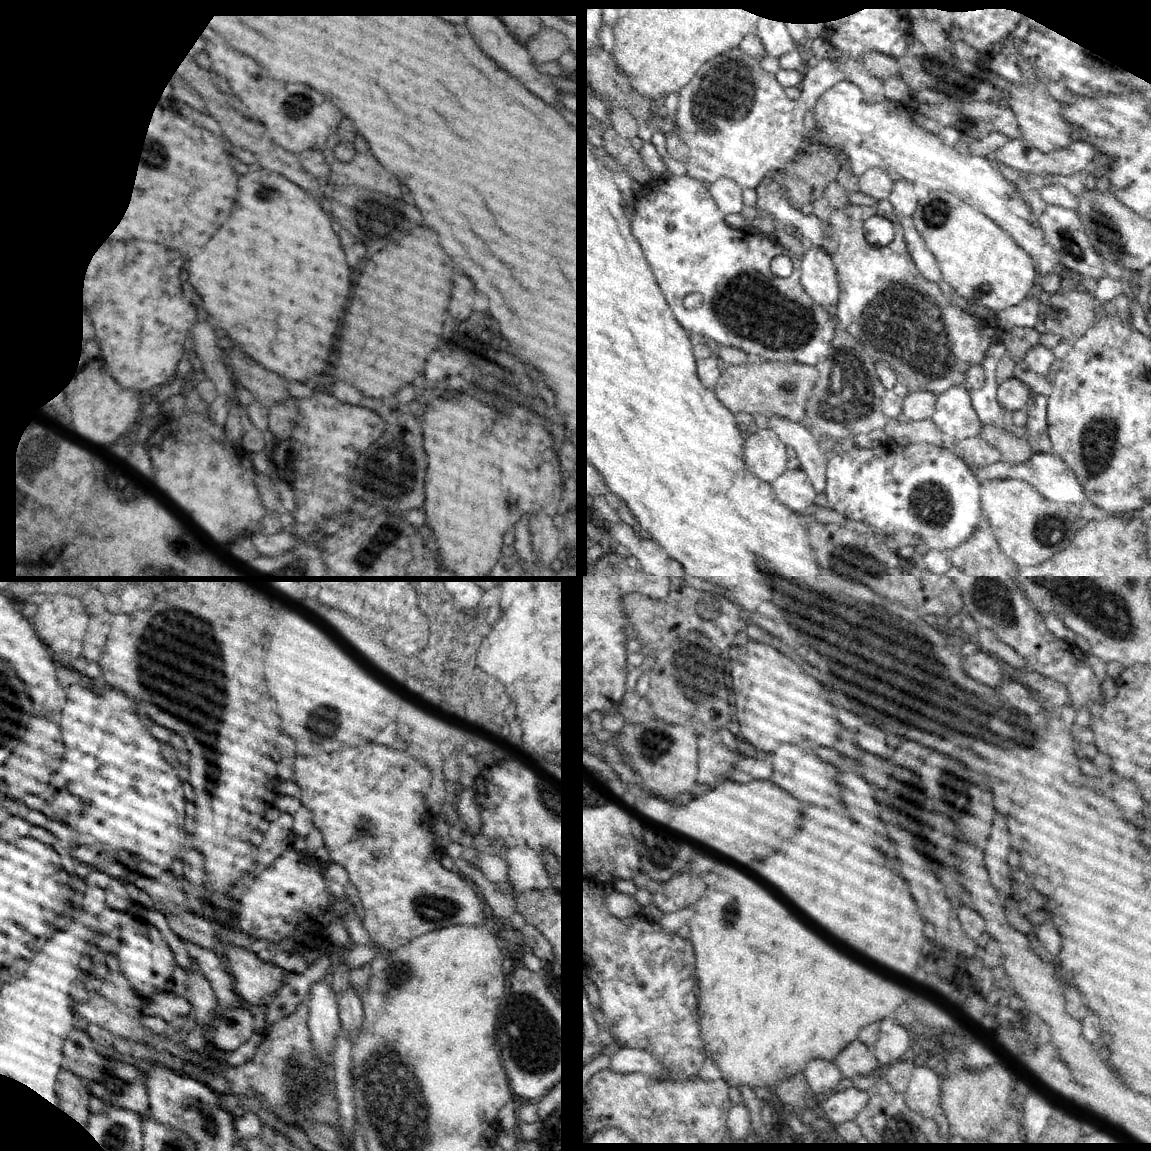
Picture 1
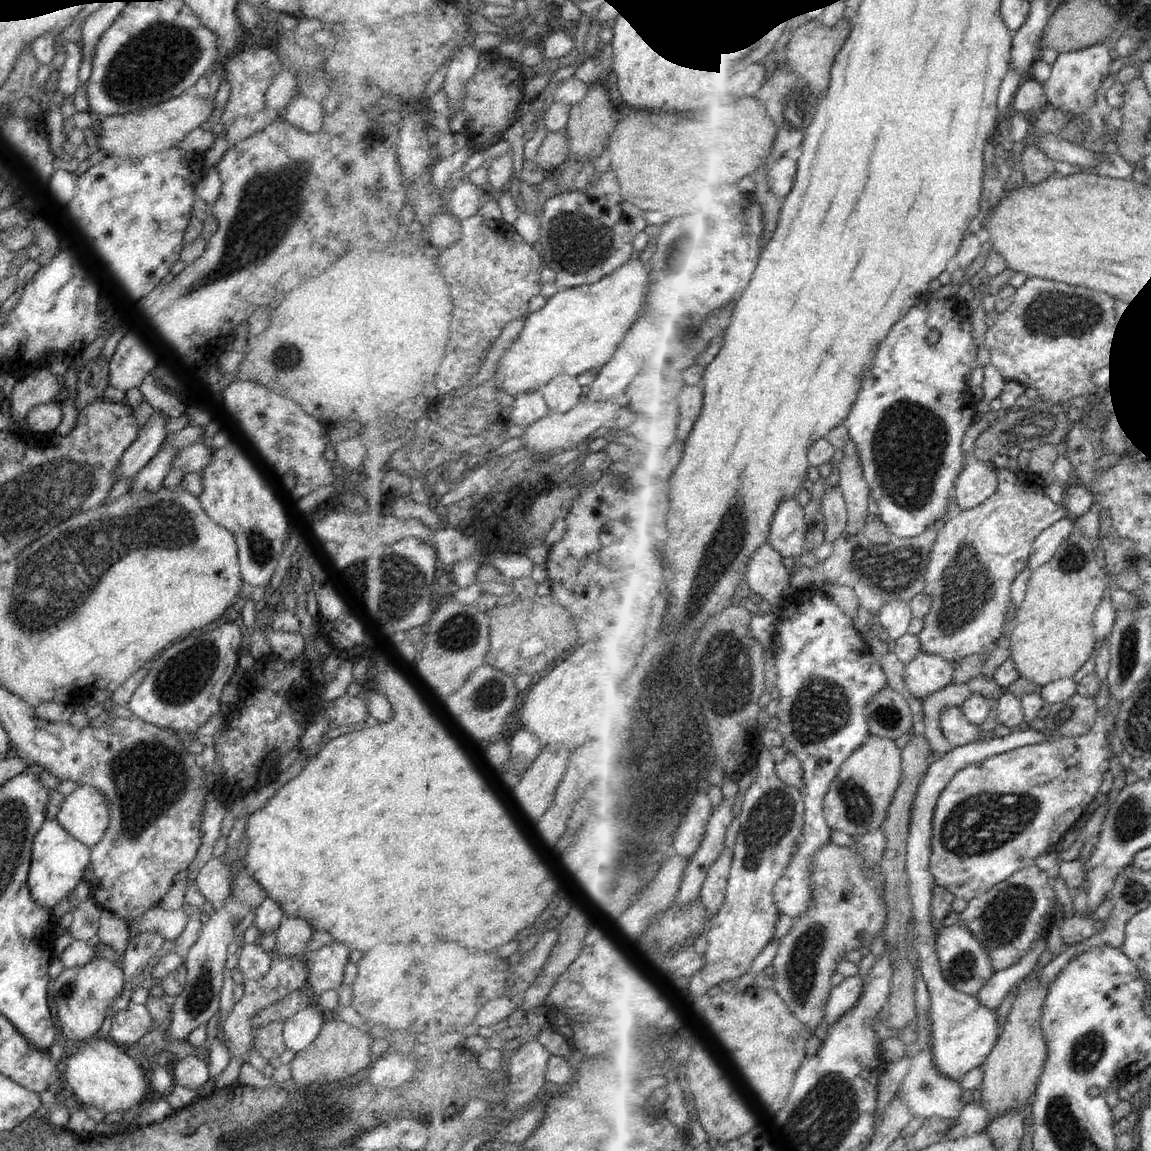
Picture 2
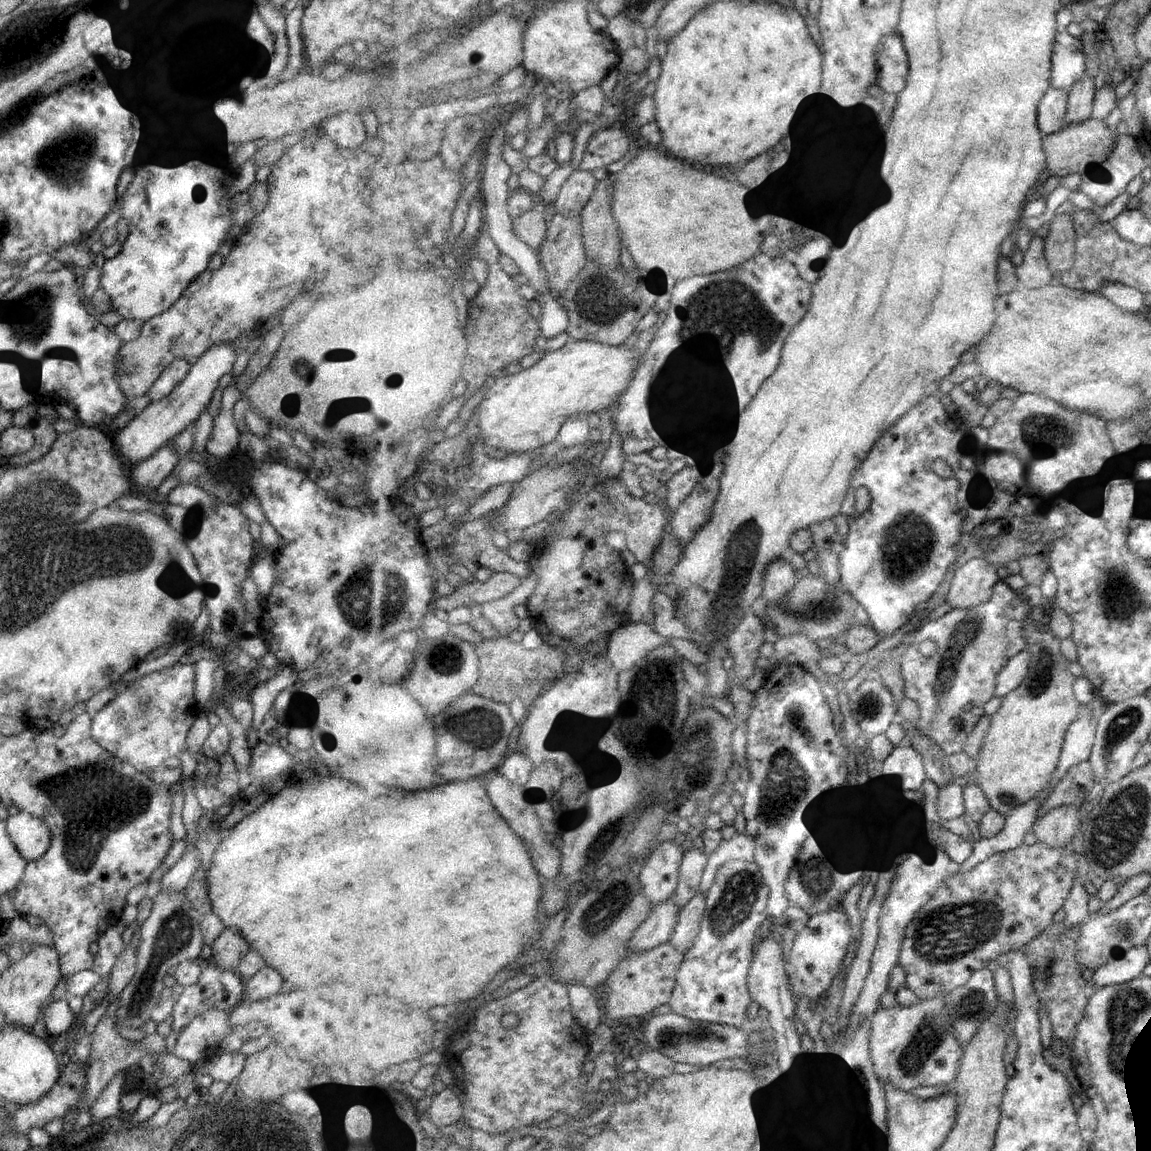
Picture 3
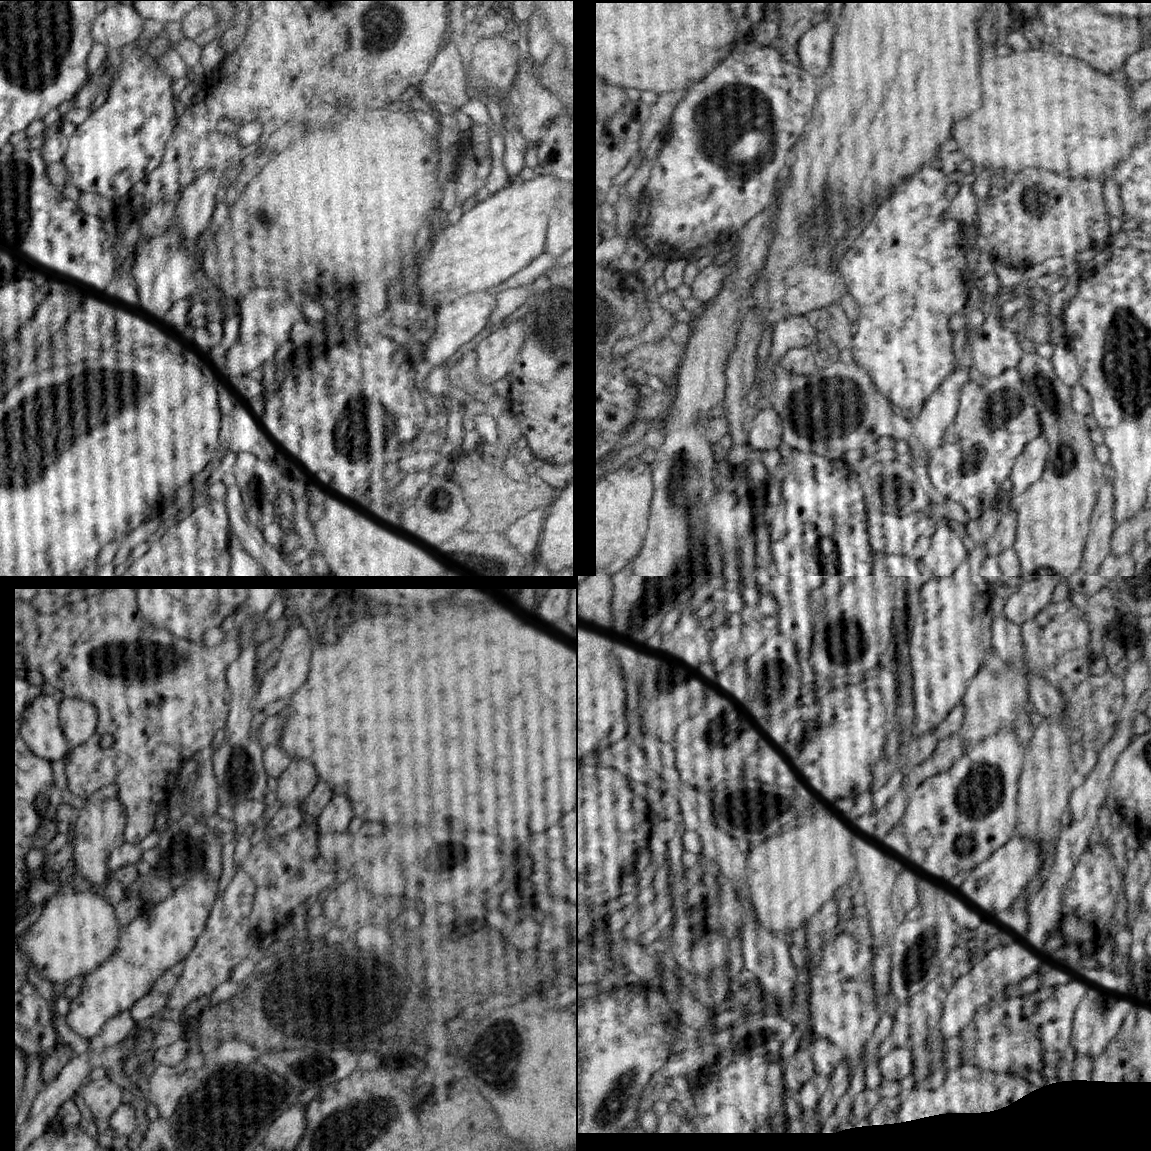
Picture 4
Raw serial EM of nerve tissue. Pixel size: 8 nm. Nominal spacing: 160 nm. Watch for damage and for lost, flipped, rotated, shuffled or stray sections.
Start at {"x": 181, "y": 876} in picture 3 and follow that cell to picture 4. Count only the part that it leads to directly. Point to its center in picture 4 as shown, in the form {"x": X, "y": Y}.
{"x": 279, "y": 683}

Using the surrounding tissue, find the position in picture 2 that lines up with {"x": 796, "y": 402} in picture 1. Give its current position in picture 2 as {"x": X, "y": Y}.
{"x": 854, "y": 541}

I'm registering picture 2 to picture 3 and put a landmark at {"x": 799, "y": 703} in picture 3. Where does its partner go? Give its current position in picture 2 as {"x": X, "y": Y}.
{"x": 818, "y": 612}

